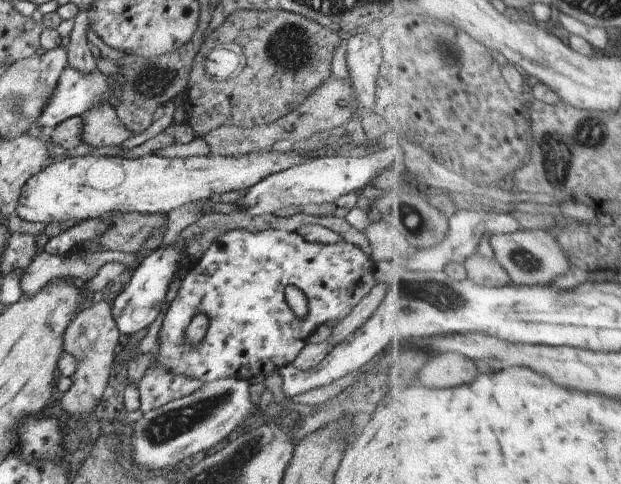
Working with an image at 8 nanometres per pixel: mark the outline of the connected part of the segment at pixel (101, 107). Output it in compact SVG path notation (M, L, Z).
M102 99L81 116L81 143L94 147L118 146L133 136L117 115L112 102Z

